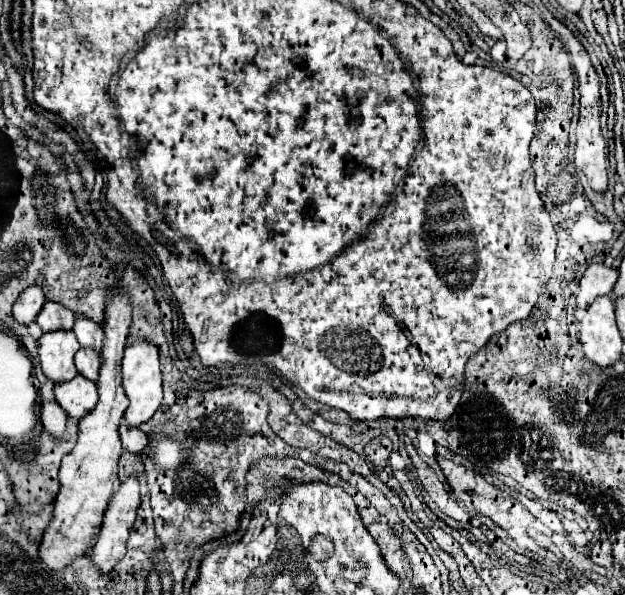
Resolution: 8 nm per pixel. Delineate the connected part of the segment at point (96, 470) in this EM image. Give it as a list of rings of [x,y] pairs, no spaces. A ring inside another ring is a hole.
[[[116,286],[114,296],[108,296],[106,300],[106,314],[104,314],[102,326],[96,324],[88,316],[78,316],[72,328],[72,332],[76,334],[82,346],[92,346],[98,352],[102,348],[102,366],[100,366],[100,376],[96,382],[100,400],[96,408],[92,410],[92,414],[86,414],[80,420],[78,442],[74,450],[62,460],[60,492],[54,500],[54,518],[50,522],[50,528],[44,534],[44,542],[40,548],[40,560],[52,570],[62,570],[64,566],[72,564],[76,556],[92,552],[92,546],[96,544],[96,538],[102,526],[104,510],[108,506],[110,496],[114,494],[118,486],[118,460],[122,456],[118,426],[124,416],[124,410],[128,408],[128,398],[122,388],[120,362],[126,348],[130,322],[132,322],[130,298],[120,286]],[[102,338],[104,338],[104,346],[102,346]]]

